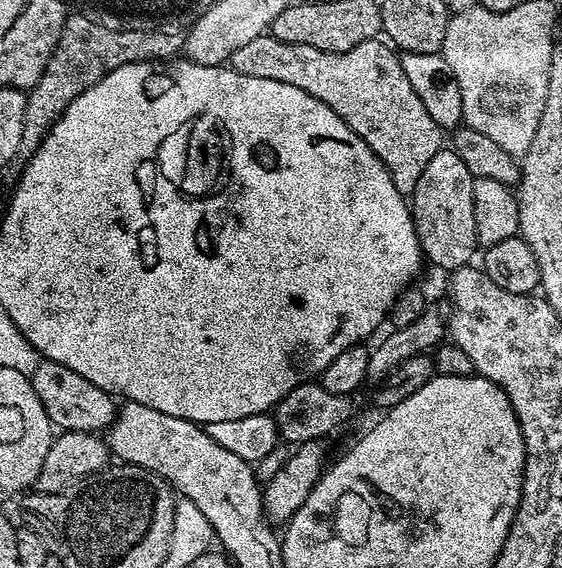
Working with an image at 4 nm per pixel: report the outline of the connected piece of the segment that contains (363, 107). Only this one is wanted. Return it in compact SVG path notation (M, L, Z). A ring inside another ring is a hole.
M266 33L235 49L228 66L243 73L243 77L267 77L267 81L283 81L283 85L295 85L295 89L303 89L303 93L311 93L311 97L319 97L323 105L335 109L335 113L347 121L349 128L363 137L363 141L367 141L375 157L383 161L391 181L395 183L395 189L399 189L399 193L406 197L412 196L415 185L419 185L419 177L423 169L427 169L427 161L443 150L443 128L431 121L431 113L427 113L423 101L419 101L419 93L415 93L411 81L407 81L401 55L380 38L363 41L363 45L355 45L355 49L347 49L343 53L331 53L315 49L312 45L291 45L287 41L279 41L272 33Z

